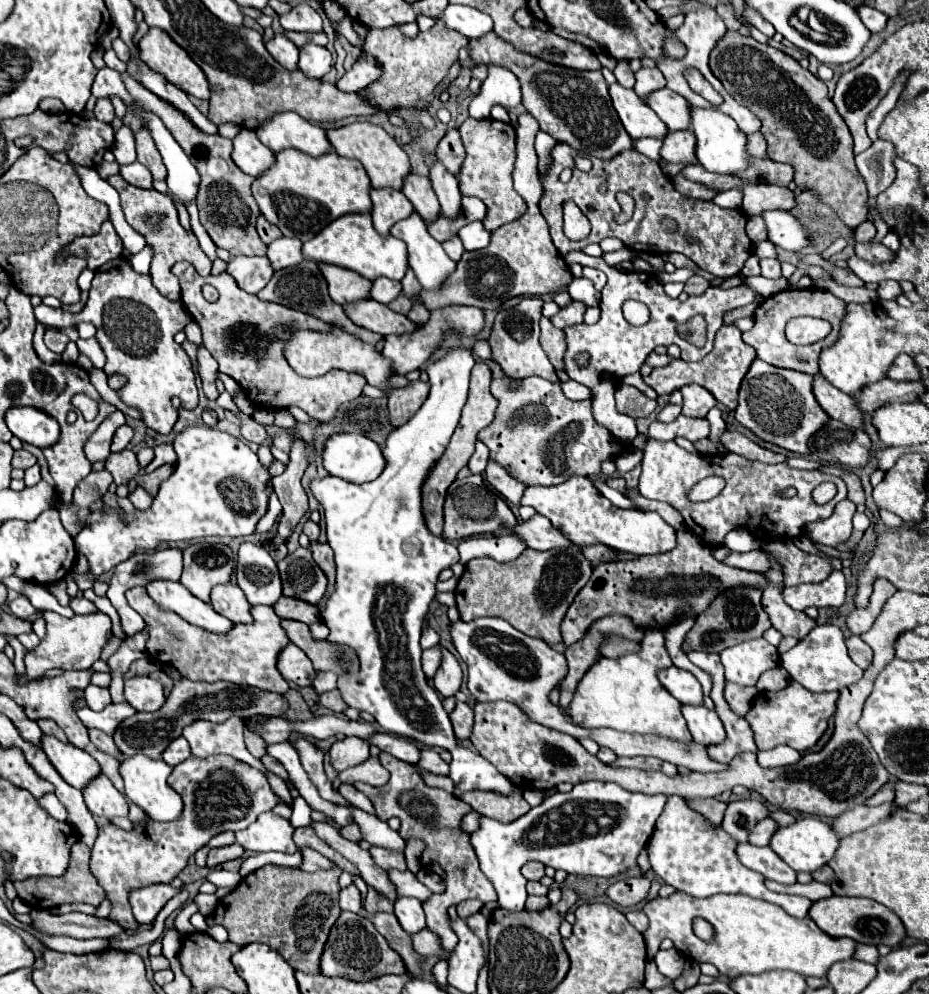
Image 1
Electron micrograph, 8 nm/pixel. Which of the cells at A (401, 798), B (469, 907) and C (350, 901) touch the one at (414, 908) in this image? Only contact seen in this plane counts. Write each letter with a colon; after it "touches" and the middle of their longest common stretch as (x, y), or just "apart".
A: touches (424, 915)
B: apart
C: apart

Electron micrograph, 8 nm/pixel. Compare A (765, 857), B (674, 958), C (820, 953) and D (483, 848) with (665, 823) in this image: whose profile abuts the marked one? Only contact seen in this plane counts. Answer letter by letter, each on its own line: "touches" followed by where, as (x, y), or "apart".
A: touches (746, 866)
B: apart
C: touches (744, 894)
D: touches (655, 822)

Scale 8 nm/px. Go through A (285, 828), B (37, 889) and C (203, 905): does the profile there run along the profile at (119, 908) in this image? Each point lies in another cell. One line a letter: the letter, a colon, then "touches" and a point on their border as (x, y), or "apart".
A: touches (253, 821)
B: touches (93, 875)
C: apart

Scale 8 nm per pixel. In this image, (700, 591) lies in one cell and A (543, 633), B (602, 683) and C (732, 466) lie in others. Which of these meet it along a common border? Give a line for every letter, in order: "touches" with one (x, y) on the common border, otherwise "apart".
A: touches (571, 603)
B: touches (655, 627)
C: touches (698, 536)

